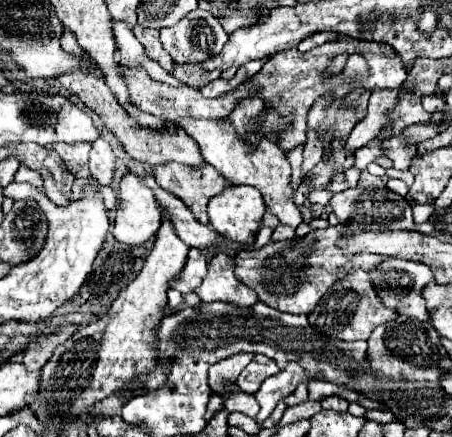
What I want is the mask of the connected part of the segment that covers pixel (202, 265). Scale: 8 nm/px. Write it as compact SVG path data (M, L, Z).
M191 249L189 257L187 257L187 263L185 263L185 269L171 283L171 287L181 291L183 295L187 295L187 293L195 291L201 285L205 273L207 273L207 257L199 249Z

